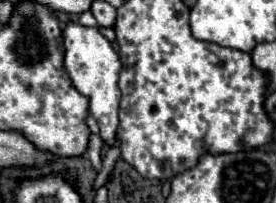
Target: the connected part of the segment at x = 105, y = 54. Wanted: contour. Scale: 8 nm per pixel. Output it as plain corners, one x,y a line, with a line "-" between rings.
69,21
65,25
63,45
65,45
65,71
69,73
75,89
89,97
89,101
91,101
89,109
91,109
91,115
99,123
101,139
105,143
113,145
115,131
119,125
117,109
119,109
119,99
121,99
121,91
117,87
119,71
121,71
119,55
115,53
113,45
103,37
103,33
97,27
85,27
75,21

